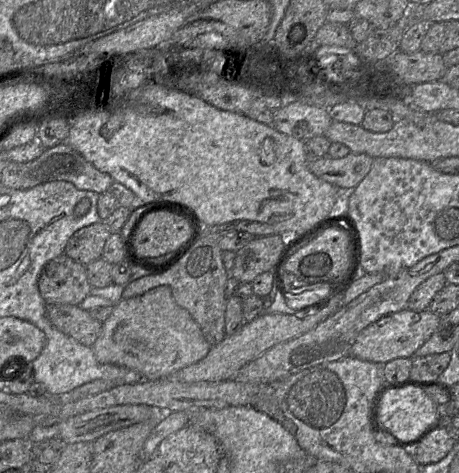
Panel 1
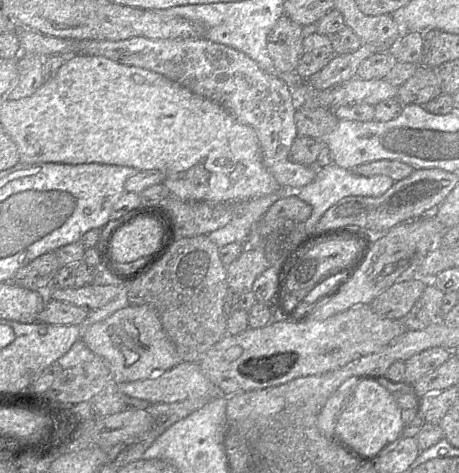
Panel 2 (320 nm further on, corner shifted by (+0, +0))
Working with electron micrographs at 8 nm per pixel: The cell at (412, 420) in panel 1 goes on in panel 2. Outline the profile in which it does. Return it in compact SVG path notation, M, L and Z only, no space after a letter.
M375 376L361 378L354 392L336 422L335 433L330 439L346 445L361 455L373 455L394 448L401 439L404 423L402 409L397 405L393 394L382 386Z

